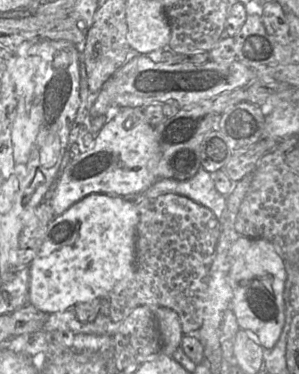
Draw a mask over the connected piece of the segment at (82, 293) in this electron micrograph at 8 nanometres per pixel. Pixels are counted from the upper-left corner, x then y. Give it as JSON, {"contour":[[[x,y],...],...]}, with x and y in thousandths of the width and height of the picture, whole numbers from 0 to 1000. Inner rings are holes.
{"contour":[[[308,516],[237,548],[161,602],[137,663],[97,709],[97,816],[154,837],[214,834],[254,813],[358,797],[378,770],[438,738],[452,714],[465,570],[448,529]]]}

